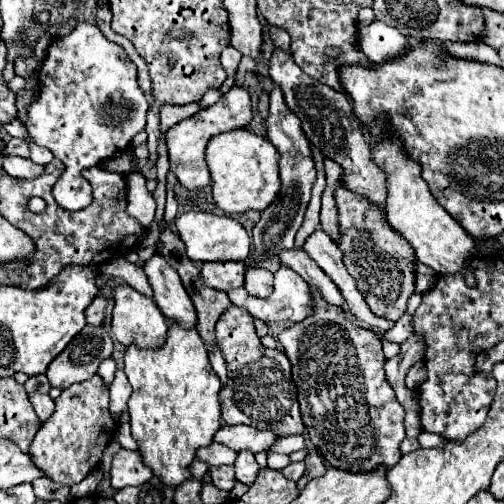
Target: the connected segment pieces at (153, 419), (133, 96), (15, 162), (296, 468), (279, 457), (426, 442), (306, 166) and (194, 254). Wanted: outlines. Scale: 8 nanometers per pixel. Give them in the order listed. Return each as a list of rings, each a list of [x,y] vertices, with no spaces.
[[[169,320],[167,340],[161,348],[143,350],[133,344],[127,346],[125,374],[133,388],[133,394],[129,398],[131,434],[139,442],[141,456],[145,456],[145,464],[149,464],[153,474],[161,476],[165,484],[175,488],[181,482],[191,478],[187,472],[187,466],[193,462],[197,448],[213,442],[213,434],[217,432],[217,428],[221,428],[221,410],[219,410],[219,398],[217,398],[221,390],[221,380],[211,368],[211,362],[207,358],[207,348],[199,336],[199,330],[183,328],[179,322]]]
[[[79,22],[71,34],[53,40],[39,72],[39,96],[27,110],[29,120],[25,126],[39,146],[49,148],[55,158],[65,162],[65,172],[53,186],[53,198],[61,208],[83,210],[87,204],[91,204],[91,184],[81,178],[81,170],[93,168],[127,148],[135,134],[145,130],[147,110],[149,102],[137,84],[137,66],[129,60],[125,50],[119,44],[109,42],[97,26]]]
[[[5,154],[3,160],[3,170],[19,180],[35,180],[37,176],[41,176],[45,172],[43,164],[35,164],[33,160],[27,158],[19,158],[19,156],[9,156]]]
[[[291,462],[291,464],[283,470],[283,476],[285,476],[287,480],[297,482],[297,480],[303,476],[303,472],[305,472],[305,462]]]
[[[269,454],[269,456],[267,456],[267,466],[269,466],[271,470],[283,470],[289,462],[291,462],[291,460],[289,460],[289,456],[285,456],[285,454]]]
[[[421,432],[417,436],[417,440],[419,440],[419,444],[423,448],[439,448],[439,446],[443,448],[447,444],[447,438],[445,436],[439,436],[439,434],[433,434],[433,432]]]
[[[275,86],[271,90],[271,106],[269,106],[269,120],[267,120],[267,138],[281,154],[281,190],[277,198],[261,212],[261,220],[253,228],[253,256],[257,260],[265,260],[271,256],[277,256],[281,248],[291,248],[295,242],[295,234],[303,224],[303,216],[311,198],[311,188],[315,182],[315,166],[309,150],[309,140],[303,132],[301,120],[295,112],[285,104],[285,96],[281,92],[281,86]]]
[[[185,212],[175,220],[177,234],[187,246],[187,256],[193,262],[245,262],[251,254],[251,238],[243,224],[229,216],[207,212]]]

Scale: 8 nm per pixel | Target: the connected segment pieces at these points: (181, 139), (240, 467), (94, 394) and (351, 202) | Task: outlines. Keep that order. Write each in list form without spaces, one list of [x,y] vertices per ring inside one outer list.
[[[233,86],[213,106],[203,108],[195,116],[185,118],[183,122],[171,126],[165,132],[165,142],[167,142],[171,172],[181,182],[181,186],[185,186],[191,192],[205,188],[209,184],[209,168],[207,168],[207,162],[205,162],[205,146],[207,146],[209,138],[219,134],[219,132],[227,132],[227,130],[235,130],[235,128],[245,128],[249,124],[249,120],[251,120],[251,100],[249,100],[249,94],[241,86]]]
[[[241,450],[237,452],[237,460],[235,460],[235,474],[237,474],[237,480],[243,482],[243,484],[253,484],[253,480],[257,478],[257,472],[259,472],[259,466],[255,462],[255,454],[249,452],[249,450]]]
[[[95,374],[87,382],[61,392],[61,396],[55,400],[55,412],[37,430],[29,454],[47,478],[73,486],[81,482],[93,468],[97,468],[103,450],[115,438],[117,428],[119,422],[109,412],[109,388],[105,386],[103,378]]]
[[[337,182],[333,192],[339,210],[339,248],[347,272],[355,278],[359,292],[365,296],[373,314],[399,320],[407,310],[407,300],[415,292],[415,264],[413,246],[395,230],[385,218],[385,212],[367,198],[357,196],[345,184]]]

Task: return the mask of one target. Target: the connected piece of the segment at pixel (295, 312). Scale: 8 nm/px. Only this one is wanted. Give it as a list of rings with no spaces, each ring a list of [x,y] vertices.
[[[287,266],[275,272],[275,290],[267,298],[255,298],[245,292],[245,288],[237,288],[229,292],[229,298],[235,306],[249,310],[253,318],[265,322],[301,322],[311,312],[311,294],[309,286],[297,272],[289,272]]]

